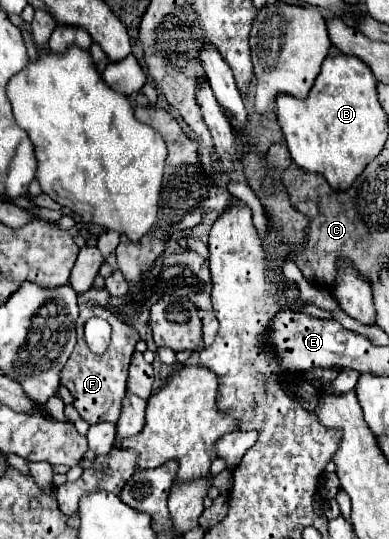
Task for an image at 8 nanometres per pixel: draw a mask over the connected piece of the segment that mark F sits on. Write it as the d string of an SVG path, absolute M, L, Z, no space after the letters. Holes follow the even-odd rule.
M89 289L85 295L79 295L81 313L79 313L79 321L77 321L77 345L75 345L75 351L69 357L67 365L61 371L61 385L65 385L71 391L73 407L79 411L79 415L89 425L97 425L97 423L103 423L103 421L117 423L117 419L121 415L121 399L127 393L127 367L131 363L131 355L133 355L135 343L139 339L139 333L131 325L117 319L117 315L113 315L103 301L109 301L109 293L105 289L101 289L101 291ZM89 301L95 301L97 307L89 307ZM93 315L107 319L111 323L111 327L113 327L111 347L103 355L91 353L87 349L87 343L83 341L81 319L89 319Z

